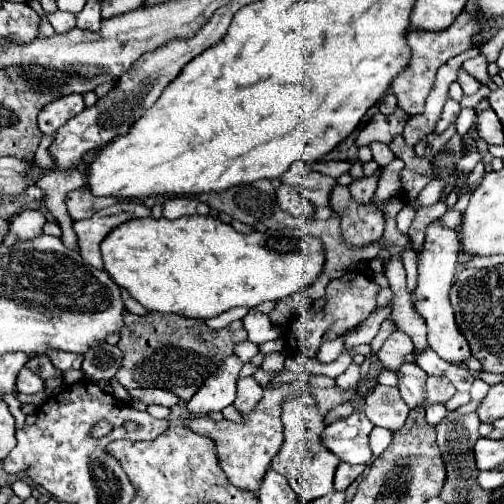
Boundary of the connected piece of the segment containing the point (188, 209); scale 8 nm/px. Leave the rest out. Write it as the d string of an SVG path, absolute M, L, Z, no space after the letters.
M171 198L171 200L165 200L165 204L163 204L163 216L169 220L181 218L181 216L191 216L191 214L207 216L209 206L205 206L203 202L199 202L195 198Z

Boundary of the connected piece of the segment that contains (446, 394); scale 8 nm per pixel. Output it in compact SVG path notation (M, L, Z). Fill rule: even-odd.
M429 376L425 388L427 388L427 404L445 404L455 394L453 384L441 376Z

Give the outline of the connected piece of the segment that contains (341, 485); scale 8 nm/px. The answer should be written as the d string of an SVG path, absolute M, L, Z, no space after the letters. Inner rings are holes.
M341 462L335 472L335 490L347 490L347 486L365 470L365 466L355 466L349 462Z

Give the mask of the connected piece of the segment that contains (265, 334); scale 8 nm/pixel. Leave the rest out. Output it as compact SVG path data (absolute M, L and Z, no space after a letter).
M255 308L249 310L249 314L243 318L243 324L249 332L249 342L253 344L263 344L269 340L277 340L281 336L281 330L271 326L269 316L263 312L257 312Z

